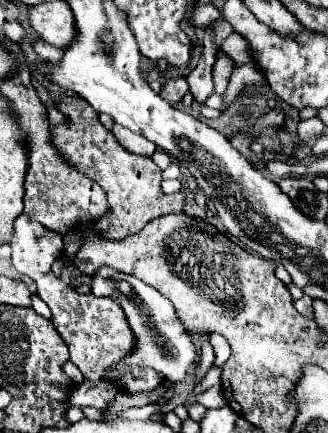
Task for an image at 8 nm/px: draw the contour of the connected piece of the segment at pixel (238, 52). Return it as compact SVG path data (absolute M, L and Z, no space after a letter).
M239 33L229 35L229 37L223 41L221 51L233 61L233 67L241 67L241 65L247 65L247 63L251 61L247 41L245 41Z

